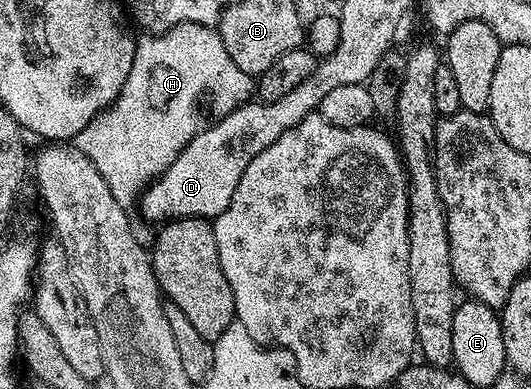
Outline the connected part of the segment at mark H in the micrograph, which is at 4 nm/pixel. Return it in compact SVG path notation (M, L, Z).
M185 22L165 30L163 34L142 37L137 39L134 47L132 72L128 72L128 80L124 80L124 88L120 88L116 100L99 112L72 140L74 149L88 156L96 166L96 172L104 176L104 184L108 184L108 188L112 188L112 196L116 196L116 204L127 208L133 207L142 191L162 173L162 158L173 159L203 129L202 110L198 105L205 94L218 116L232 112L242 103L251 101L256 94L255 79L232 64L232 56L228 56L228 48L224 48L224 40L220 40L215 27Z

